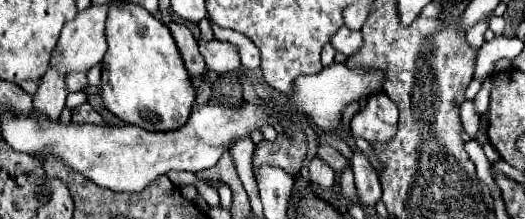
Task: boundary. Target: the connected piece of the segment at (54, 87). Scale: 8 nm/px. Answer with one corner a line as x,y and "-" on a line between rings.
48,67
46,75
40,79
38,93
34,95
34,109
48,115
50,119
58,119
66,103
66,95
66,75
58,73
56,67

